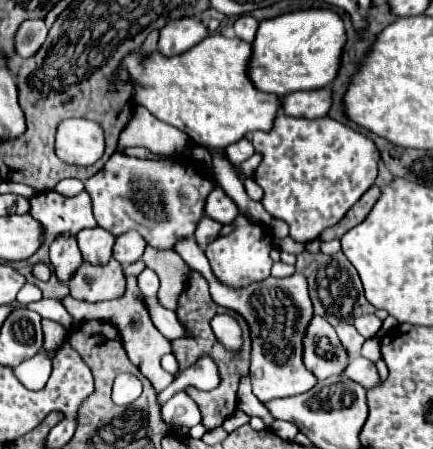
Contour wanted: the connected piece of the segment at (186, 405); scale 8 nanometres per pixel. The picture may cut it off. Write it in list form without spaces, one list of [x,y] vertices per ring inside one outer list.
[[[178,391],[162,409],[164,413],[164,421],[172,423],[172,425],[186,425],[186,427],[194,427],[198,425],[200,419],[200,409],[196,405],[196,401],[192,401],[192,397],[186,391]]]

